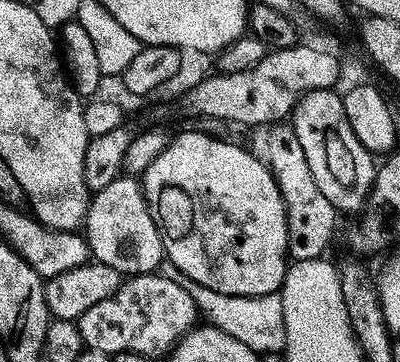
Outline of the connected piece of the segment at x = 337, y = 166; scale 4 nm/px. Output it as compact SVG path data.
M331 89L306 94L291 113L290 126L306 151L318 190L326 195L337 214L363 214L376 182L378 161L373 153L362 147L362 143L358 143L358 135L354 135L354 127L350 127L350 119L346 119L343 96Z

